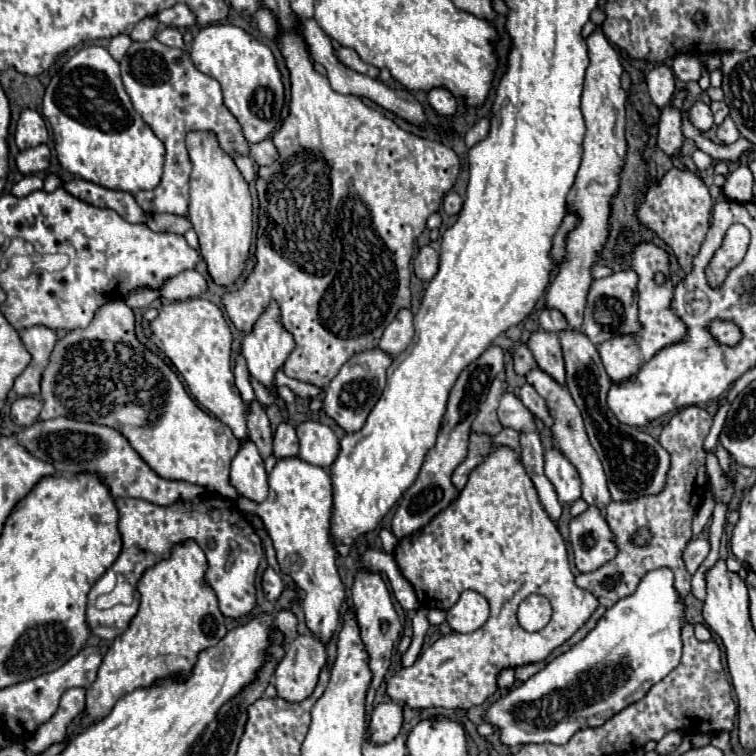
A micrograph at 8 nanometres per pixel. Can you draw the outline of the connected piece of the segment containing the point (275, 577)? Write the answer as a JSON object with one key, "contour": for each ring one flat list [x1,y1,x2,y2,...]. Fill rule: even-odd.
{"contour":[[271,566,261,576,261,588,263,588,263,594,269,602,275,602,283,592,283,580]]}

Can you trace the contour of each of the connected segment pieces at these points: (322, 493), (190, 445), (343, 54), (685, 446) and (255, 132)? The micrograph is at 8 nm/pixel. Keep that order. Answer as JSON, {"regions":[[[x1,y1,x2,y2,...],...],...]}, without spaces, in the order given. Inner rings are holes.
{"regions":[[[301,458,277,460,269,474,269,496,257,504,251,500,237,500,237,506,257,516,263,530,269,534,281,572,289,574,299,588,305,590,302,607,306,625,319,638,329,642,339,624,339,608,345,598,345,586,335,568,335,546,329,538,331,518,331,478,329,474]],[[123,300,101,306,87,328,75,328,57,340,41,378,41,400,43,420,55,416,71,416,73,420,115,428,127,438,141,460,161,478,185,480,205,486,217,496,229,500,237,498,235,488,229,484,229,466,239,450,239,440,233,436,227,424,201,410,185,392,177,374,157,354,153,354,145,344,137,340,135,314]],[[339,48,335,54,337,54,337,58,339,58,339,60,341,60,345,66,349,66,349,68,353,68,353,70,361,72,361,74,367,74,367,76,377,78,379,70,377,70,375,66,365,64,365,62,359,58,359,54,357,54,355,50,351,50,351,48]],[[689,406,679,410,669,424,663,428,659,442,661,446,669,452,671,456,671,468,667,472,667,480,665,480,665,488,657,494,657,496,639,496,637,500,625,500,625,502,609,502,609,506,605,508,607,512,607,522,615,534,615,542,617,542,617,556,603,564,601,568,587,572,587,574,579,574,575,578,575,584,587,592,591,592,597,600,599,606,593,612,593,616,563,644,559,646,545,662,551,662,553,658,557,658,559,654,567,652,573,644,581,642,597,624,597,620,607,612,607,608,611,608,617,600,633,594,637,590,637,584,641,582,641,578,655,570,655,568,673,568,675,574,675,588,679,592,681,598,685,598,691,592,691,574,685,570,685,564,681,560,681,552,683,548,689,544,691,540,691,520,693,520,693,510,703,502,705,490,707,490,707,472,705,472,705,452,703,452,703,440,709,434,713,416,697,406],[639,526,647,526,653,534,653,540,647,546,637,546,633,544,633,534]],[[211,24,195,36,193,48,191,48,191,60,203,74,215,78,221,84,223,102,229,108,229,112,237,118,237,122,241,124,241,130,243,130,243,136,247,138,247,142,251,142,251,144,261,142,271,132,277,130,277,126,281,124,281,110,285,106,285,88,281,82,281,72,277,68,277,60,263,42,255,40,251,34,247,34,245,30,241,30,237,26]]]}

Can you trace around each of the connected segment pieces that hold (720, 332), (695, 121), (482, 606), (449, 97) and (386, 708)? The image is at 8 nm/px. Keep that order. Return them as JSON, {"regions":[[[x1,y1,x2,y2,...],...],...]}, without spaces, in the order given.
{"regions":[[[711,320,709,334,723,346,737,346,741,340,741,328,737,328,731,320]],[[693,102,693,106,689,108,689,122,697,130,701,130,701,132,709,130,713,126,713,114,711,114,709,104,705,104,705,102]],[[465,590,457,604,447,612,447,622,455,632,475,632,487,622,487,618,489,604,475,590]],[[433,88,433,90,429,90,427,100,443,116,453,114,455,112,455,106,457,106,457,98,447,88]],[[393,700,377,704,373,710,373,716,371,716,371,724,369,724,371,742,375,742,375,744,391,742,399,734,401,724,403,724,401,704,393,702]]]}

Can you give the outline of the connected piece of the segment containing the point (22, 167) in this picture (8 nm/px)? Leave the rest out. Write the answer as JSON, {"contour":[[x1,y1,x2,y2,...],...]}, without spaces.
{"contour":[[39,144,35,148,19,152,15,158,15,164,21,174,41,174,49,168,49,156,51,152,47,144]]}

